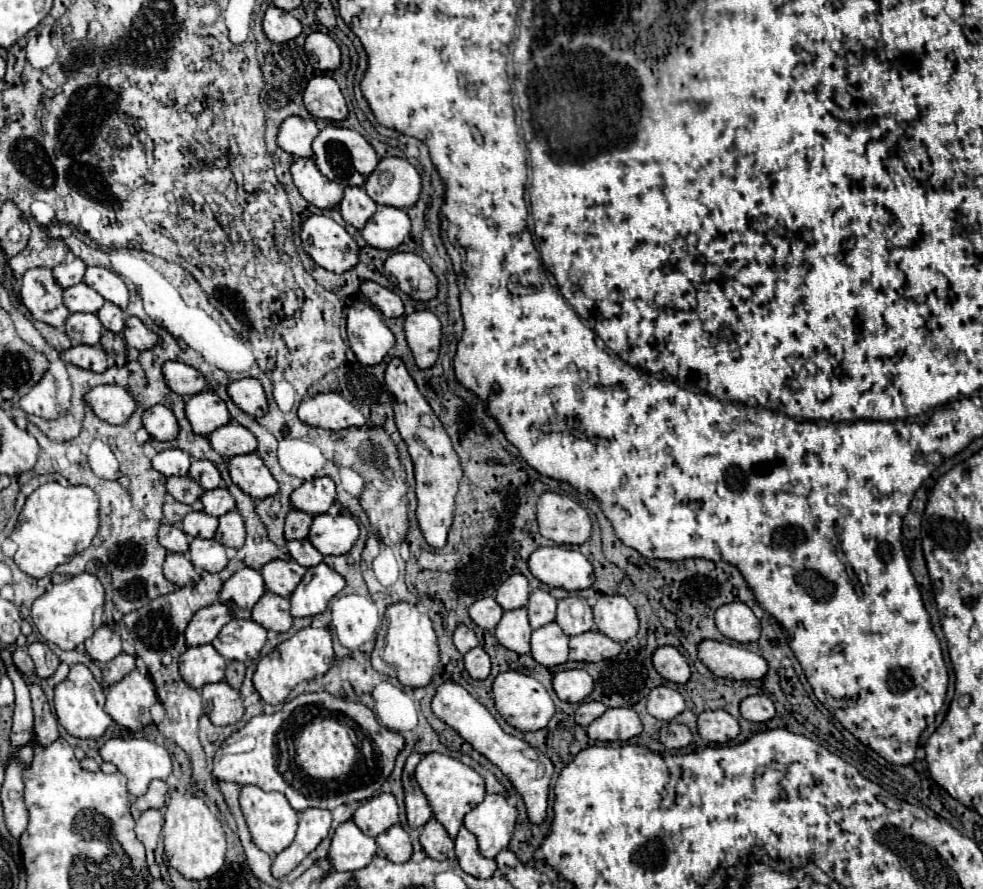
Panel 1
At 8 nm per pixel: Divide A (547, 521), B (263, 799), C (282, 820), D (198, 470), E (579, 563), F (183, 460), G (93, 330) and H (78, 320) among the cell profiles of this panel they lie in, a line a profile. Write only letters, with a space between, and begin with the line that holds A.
A
B C
D
E
F
G H

